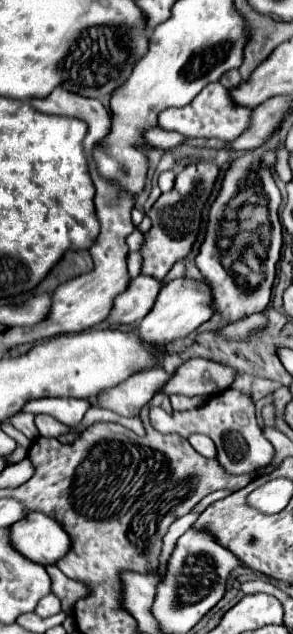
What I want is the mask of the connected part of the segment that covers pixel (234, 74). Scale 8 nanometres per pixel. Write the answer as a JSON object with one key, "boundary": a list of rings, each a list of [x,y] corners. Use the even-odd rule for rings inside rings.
{"boundary":[[[231,69],[231,71],[227,71],[221,79],[219,79],[219,83],[223,85],[223,87],[227,87],[227,89],[233,89],[233,87],[237,87],[239,83],[241,83],[241,77],[239,77],[239,71],[237,69]]]}

